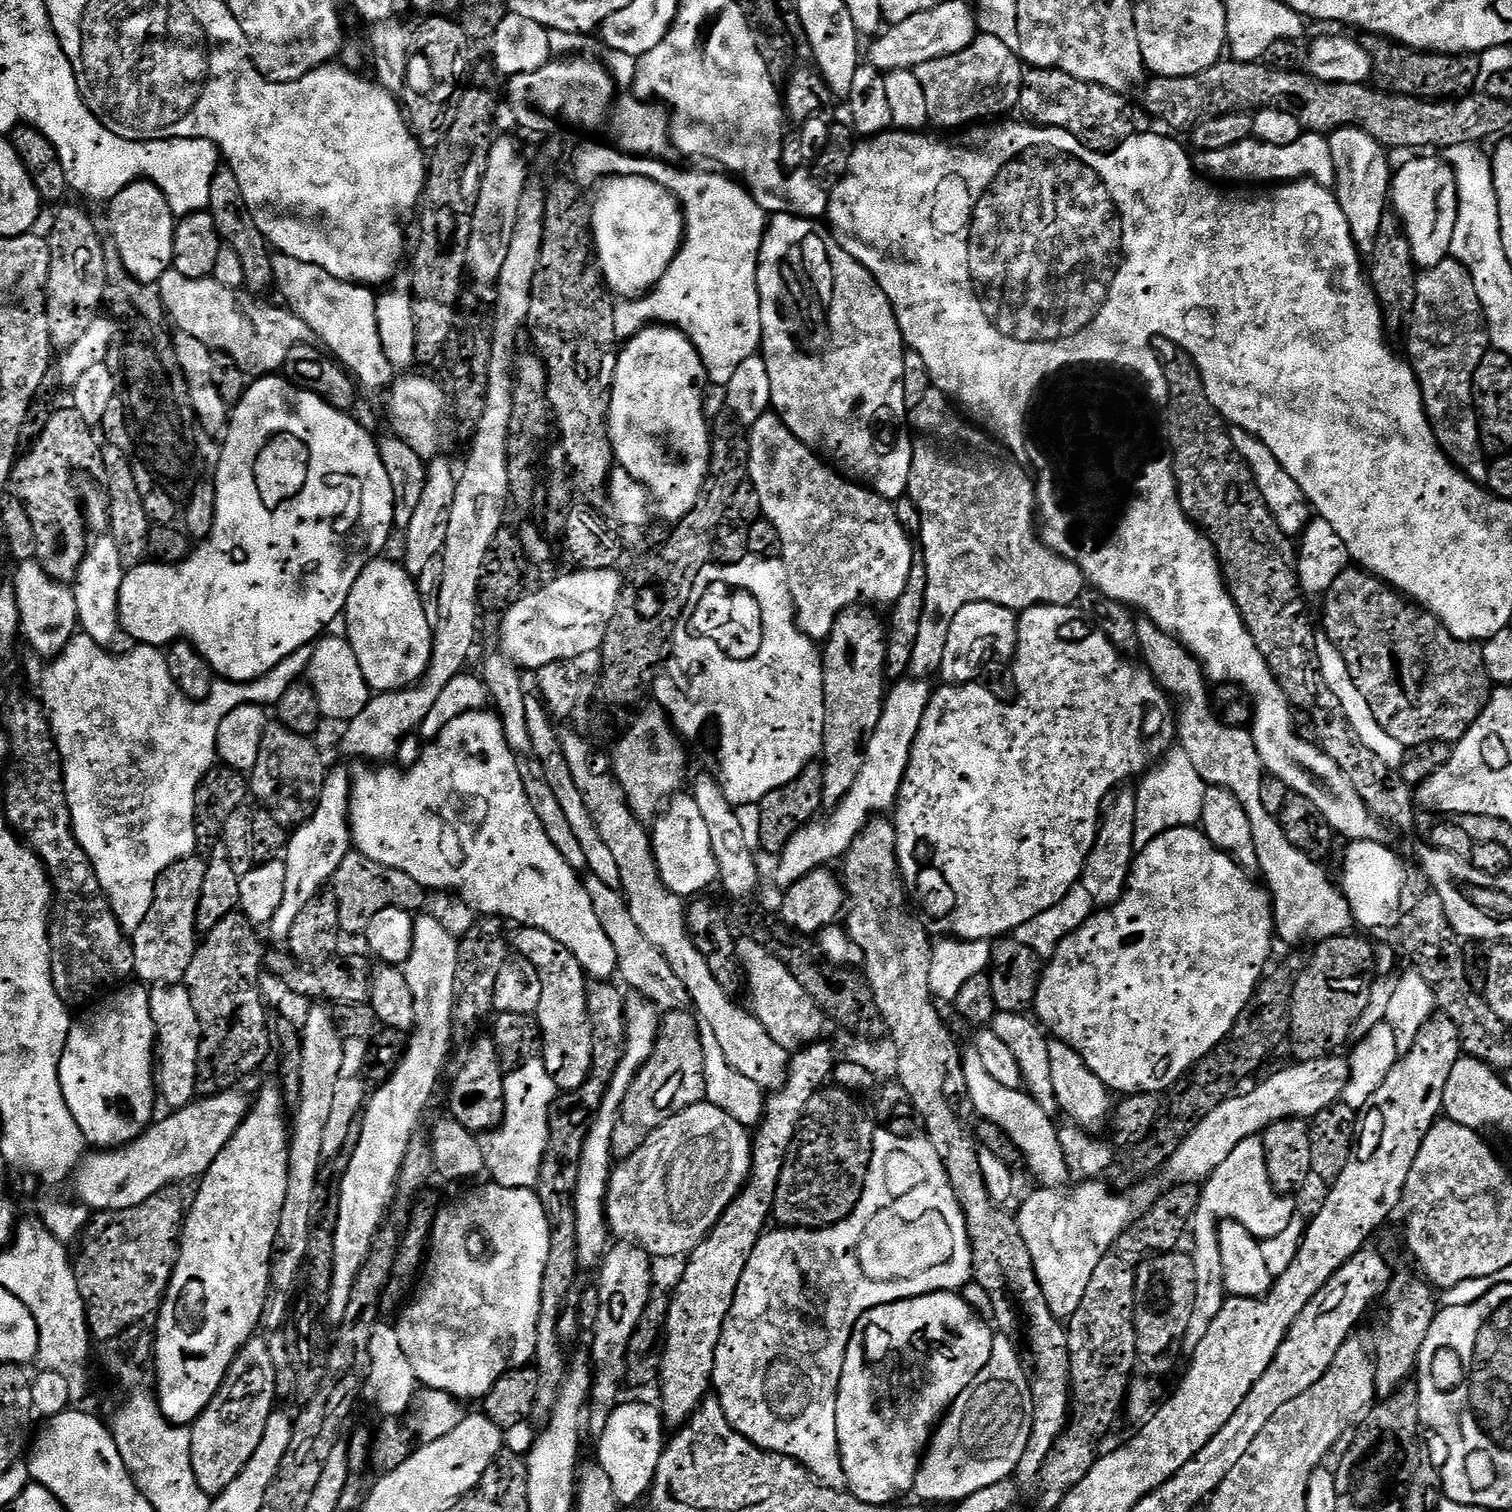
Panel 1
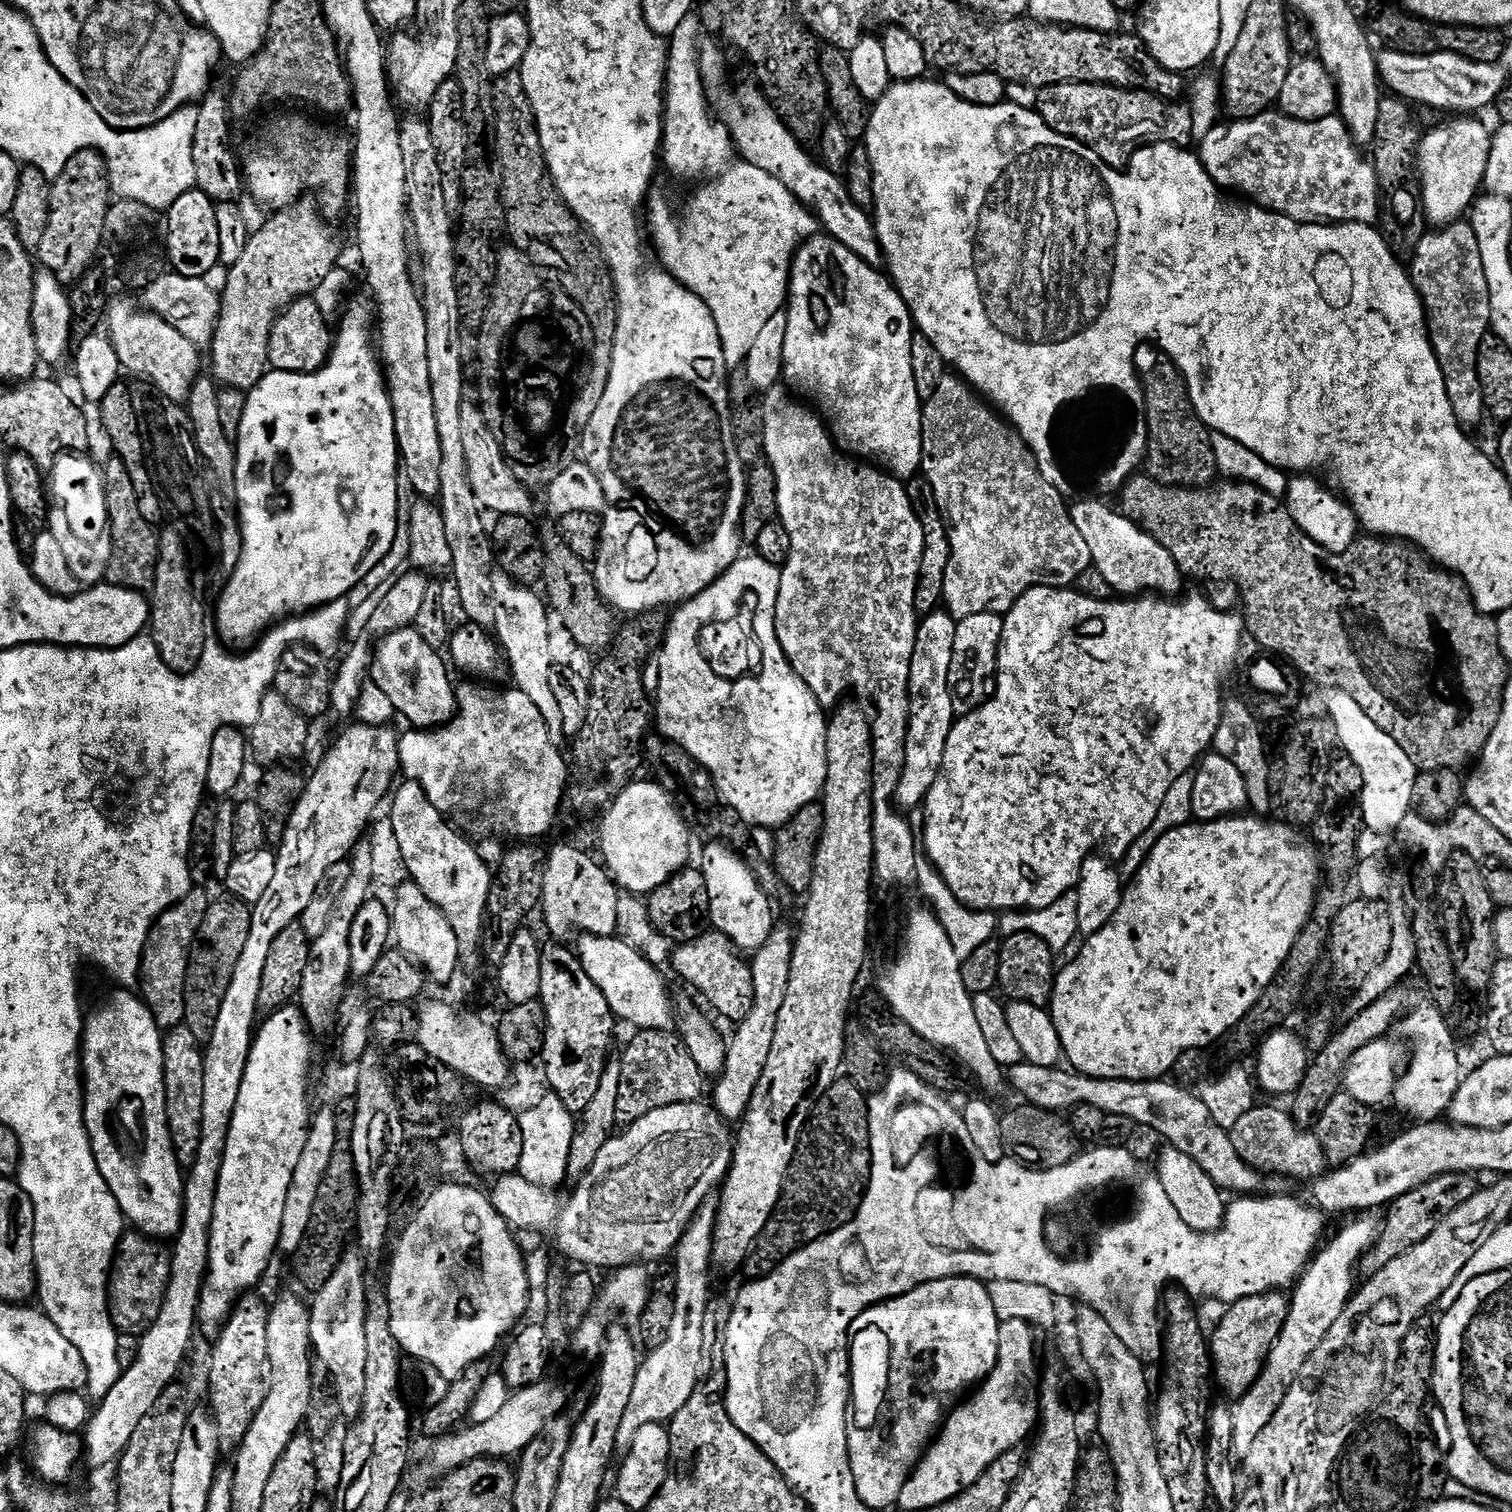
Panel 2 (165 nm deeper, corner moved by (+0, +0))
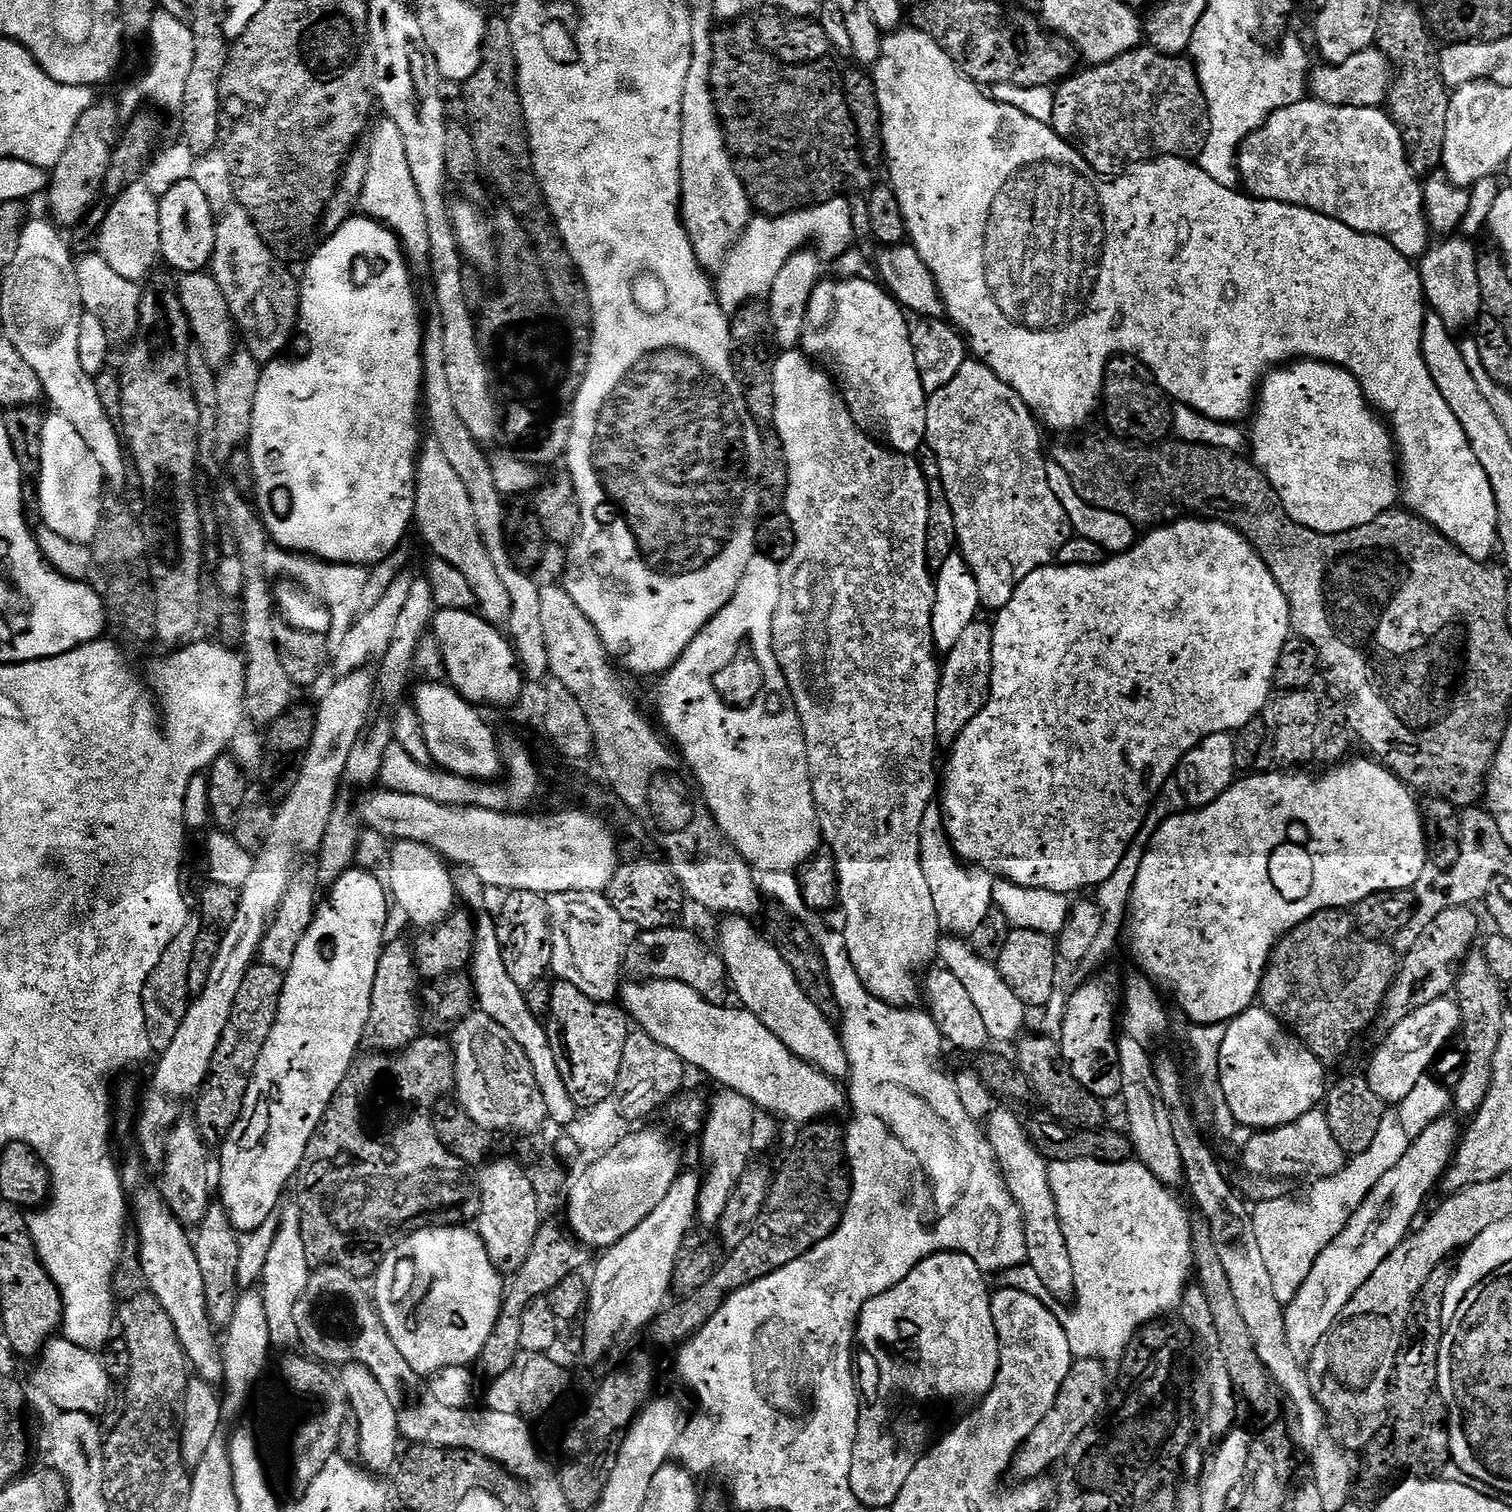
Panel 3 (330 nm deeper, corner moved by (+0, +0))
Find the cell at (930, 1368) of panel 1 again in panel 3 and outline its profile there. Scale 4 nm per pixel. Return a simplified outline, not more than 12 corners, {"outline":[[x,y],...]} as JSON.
{"outline":[[926,1257],[860,1311],[849,1482],[891,1509],[996,1385],[974,1258]]}

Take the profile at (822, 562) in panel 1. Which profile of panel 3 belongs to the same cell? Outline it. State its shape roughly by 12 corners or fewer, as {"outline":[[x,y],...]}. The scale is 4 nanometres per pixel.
{"outline":[[772,365],[773,650],[858,978],[937,963],[919,459]]}

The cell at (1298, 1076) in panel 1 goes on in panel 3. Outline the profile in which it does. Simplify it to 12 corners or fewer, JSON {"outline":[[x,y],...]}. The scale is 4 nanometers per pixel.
{"outline":[[1455,999],[1414,1010],[1383,1037],[1370,1090],[1399,1105],[1460,1031]]}

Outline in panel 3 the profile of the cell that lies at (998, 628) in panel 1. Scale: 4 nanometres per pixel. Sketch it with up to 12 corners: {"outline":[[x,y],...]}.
{"outline":[[992,624],[943,657],[936,742],[950,746],[992,689]]}

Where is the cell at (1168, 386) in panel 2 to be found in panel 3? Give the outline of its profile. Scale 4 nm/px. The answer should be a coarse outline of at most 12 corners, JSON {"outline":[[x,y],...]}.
{"outline":[[1141,360],[1104,368],[1102,416],[1148,446],[1172,432],[1168,393]]}

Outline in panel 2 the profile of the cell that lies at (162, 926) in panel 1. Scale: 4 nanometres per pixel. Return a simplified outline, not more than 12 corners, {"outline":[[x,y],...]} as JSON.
{"outline":[[200,886],[159,916],[138,992],[162,1030],[184,1024],[188,955],[210,896]]}

